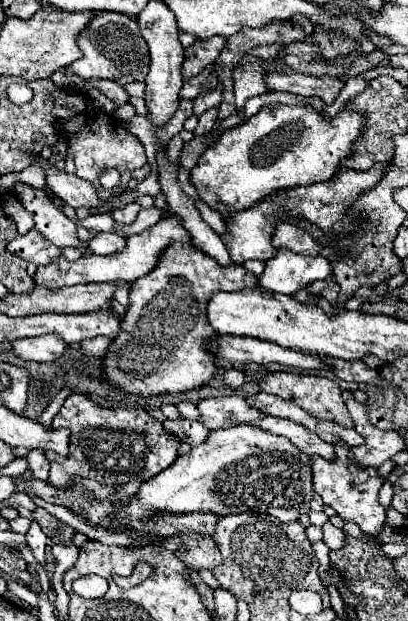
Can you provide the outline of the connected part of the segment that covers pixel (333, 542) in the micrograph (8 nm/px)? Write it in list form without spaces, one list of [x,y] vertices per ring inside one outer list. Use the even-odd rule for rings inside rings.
[[[330,522],[324,524],[322,530],[324,530],[324,538],[322,538],[322,542],[324,542],[330,550],[338,550],[340,546],[344,546],[344,536],[346,536],[344,530],[332,526]]]

